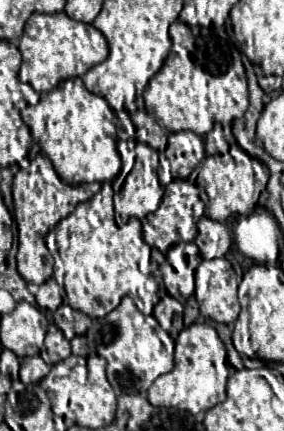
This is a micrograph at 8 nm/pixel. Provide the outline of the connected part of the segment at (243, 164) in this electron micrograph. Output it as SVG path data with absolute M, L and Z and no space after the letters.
M232 144L226 154L210 155L204 157L204 161L200 163L200 173L196 179L196 185L202 187L208 195L208 202L205 214L214 221L224 223L230 215L248 215L252 213L258 205L261 193L265 190L268 182L268 173L265 165L258 159L248 155L238 144Z

